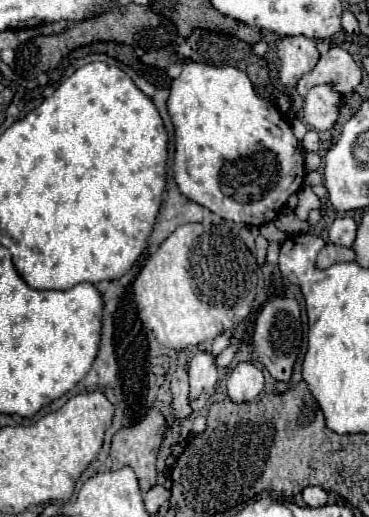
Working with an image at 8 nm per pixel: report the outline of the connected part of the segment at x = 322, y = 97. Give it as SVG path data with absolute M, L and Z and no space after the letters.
M334 83L316 85L308 91L304 99L304 109L302 109L304 121L318 131L332 129L338 119L340 105L342 105L342 95L334 89Z

